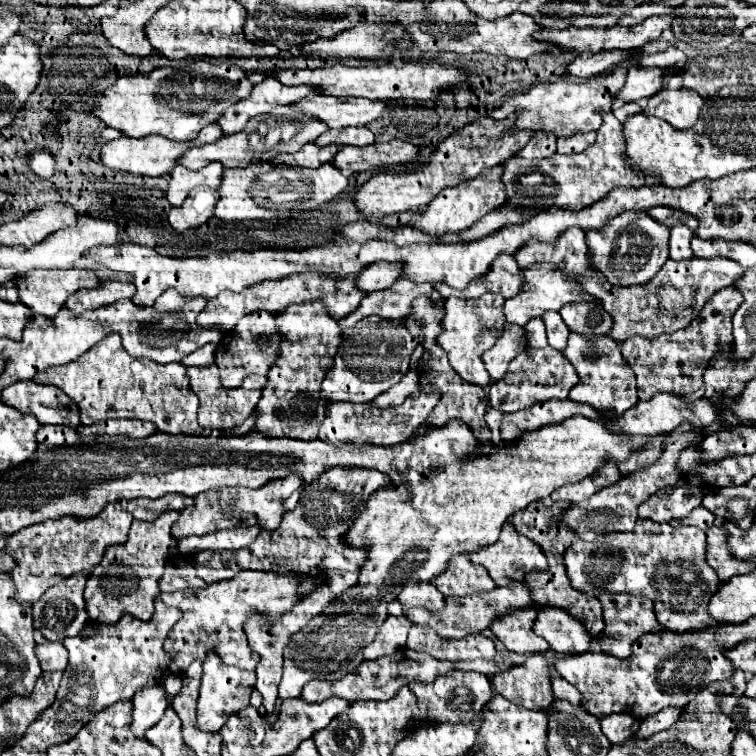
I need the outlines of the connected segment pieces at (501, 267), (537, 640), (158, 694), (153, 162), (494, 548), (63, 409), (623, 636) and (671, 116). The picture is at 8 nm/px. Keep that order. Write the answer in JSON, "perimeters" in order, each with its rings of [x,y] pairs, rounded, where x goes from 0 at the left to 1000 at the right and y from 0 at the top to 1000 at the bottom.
{"perimeters":[[[[663,336],[649,347],[647,360],[634,365],[634,370],[626,370],[615,384],[604,386],[615,394],[634,394],[642,386],[663,389],[665,394],[676,394],[689,381],[689,354],[681,349],[677,337]]],[[[692,804],[692,810],[676,810],[676,815],[655,820],[655,825],[649,825],[649,836],[676,862],[718,865],[726,860],[726,852],[705,836],[708,815],[710,815],[708,804]]],[[[200,907],[200,910],[187,910],[176,921],[176,955],[173,955],[173,968],[179,974],[189,974],[192,966],[205,960],[218,937],[221,937],[221,915],[213,907]]],[[[274,164],[255,185],[247,185],[247,188],[229,188],[229,185],[221,185],[218,180],[210,180],[210,177],[197,177],[197,180],[189,180],[189,183],[160,180],[155,185],[147,185],[147,188],[136,190],[134,214],[142,222],[157,225],[157,228],[187,230],[187,233],[218,233],[221,228],[226,228],[226,222],[231,220],[231,212],[237,212],[237,206],[242,206],[242,201],[253,198],[255,193],[279,190],[279,188],[290,185],[292,180],[295,180],[295,175],[292,175],[290,164]]],[[[668,690],[660,714],[649,720],[649,725],[628,730],[628,735],[620,735],[620,741],[626,746],[642,749],[657,775],[692,770],[694,759],[705,751],[724,751],[724,738],[718,735],[718,728],[697,709],[681,704],[673,690]]],[[[44,503],[20,505],[1,519],[7,537],[22,540],[30,548],[44,548],[52,561],[81,561],[91,566],[104,563],[104,542],[78,513],[46,508]]],[[[803,783],[792,786],[792,796],[798,802],[798,820],[800,820],[800,833],[795,841],[803,841],[803,847],[792,847],[792,854],[798,862],[811,865],[816,870],[832,870],[835,868],[835,852],[843,849],[851,839],[880,833],[866,817],[864,799],[851,796],[851,794],[853,794],[851,788],[829,788],[829,786],[803,788]]],[[[874,116],[866,127],[861,127],[848,146],[856,153],[869,153],[890,164],[890,169],[914,169],[919,164],[925,146],[930,140],[930,130],[909,116]]]]}

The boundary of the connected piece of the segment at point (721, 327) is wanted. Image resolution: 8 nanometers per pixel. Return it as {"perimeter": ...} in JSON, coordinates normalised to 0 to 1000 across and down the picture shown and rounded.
{"perimeter":[[[972,378],[956,381],[933,402],[933,407],[925,413],[925,418],[907,434],[864,448],[837,444],[823,452],[821,468],[835,481],[835,487],[843,497],[845,529],[861,529],[864,521],[872,521],[872,519],[903,524],[903,521],[914,521],[914,519],[925,516],[930,508],[930,489],[938,484],[935,481],[938,474],[946,466],[951,466],[951,460],[956,466],[962,466],[964,455],[970,455],[967,421],[980,402],[983,402],[983,392]]]}

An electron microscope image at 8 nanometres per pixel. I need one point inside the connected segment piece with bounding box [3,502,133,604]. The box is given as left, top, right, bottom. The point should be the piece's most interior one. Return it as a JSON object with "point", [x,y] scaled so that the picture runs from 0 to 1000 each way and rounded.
{"point":[63,729]}

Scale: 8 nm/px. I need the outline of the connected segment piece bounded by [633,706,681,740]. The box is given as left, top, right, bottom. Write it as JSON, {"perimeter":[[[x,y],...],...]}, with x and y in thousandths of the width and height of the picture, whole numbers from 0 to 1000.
{"perimeter":[[[890,934],[877,937],[877,939],[869,942],[866,947],[856,947],[856,952],[848,955],[845,966],[843,966],[837,974],[845,976],[845,979],[848,979],[848,976],[858,976],[858,974],[866,971],[866,968],[874,968],[874,966],[888,963],[888,960],[898,952],[898,947],[901,947],[901,937],[890,937]]]}

